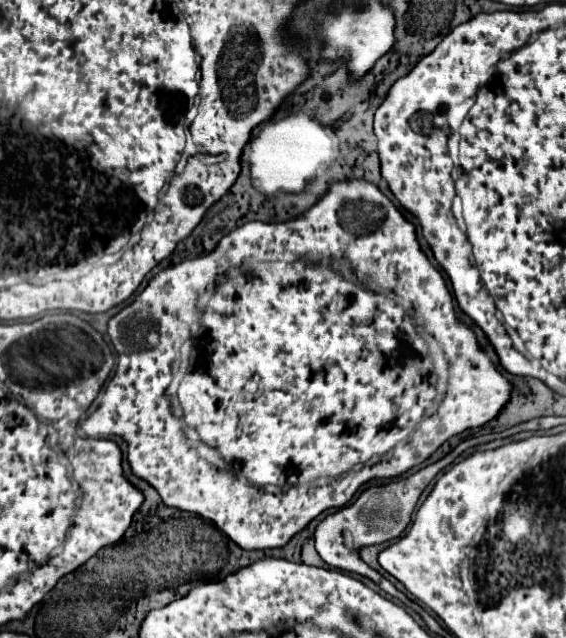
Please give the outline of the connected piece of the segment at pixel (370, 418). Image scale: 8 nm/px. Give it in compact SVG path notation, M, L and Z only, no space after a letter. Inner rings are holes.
M345 179L345 181L337 181L337 183L333 183L331 187L329 187L329 191L323 195L323 199L319 199L311 209L307 209L307 213L301 213L299 217L295 217L295 219L291 219L291 221L285 221L285 223L263 223L259 221L251 221L247 222L241 227L237 227L235 231L231 231L219 241L219 245L215 247L215 251L213 253L209 253L207 257L197 257L197 259L187 259L187 261L183 261L183 263L179 263L179 265L173 265L173 267L167 267L167 269L163 269L163 271L159 271L153 279L149 279L149 283L147 283L147 287L135 297L135 301L131 303L131 305L127 305L125 309L121 309L115 317L111 317L109 319L109 325L107 325L107 333L109 333L109 337L111 337L111 343L113 343L113 347L115 347L115 351L117 351L117 369L115 369L115 375L113 375L113 379L107 383L107 387L105 387L105 393L103 393L103 399L101 399L101 403L99 403L99 407L97 409L93 409L89 415L87 415L87 419L83 419L83 423L81 423L81 429L85 431L85 435L87 437L93 437L93 439L105 439L105 437L111 437L111 435L119 435L119 437L123 437L127 443L129 443L129 455L127 455L127 459L129 459L129 465L131 465L131 473L135 475L135 477L139 477L139 479L143 479L143 481L147 481L151 487L155 487L157 489L157 493L159 493L159 497L161 497L161 501L167 505L167 507L175 507L175 509L181 509L181 511L191 511L191 513L197 513L197 515L201 515L201 517L205 517L205 519L211 519L233 543L237 543L241 549L271 549L271 547L283 547L283 545L287 545L291 539L293 539L293 535L295 533L299 533L303 527L307 527L309 525L309 521L313 521L317 515L321 515L323 511L327 511L327 509L341 509L343 505L347 505L349 501L351 501L351 497L359 491L359 487L361 485L365 485L367 481L373 481L373 479L393 479L393 477L399 477L399 475L403 475L403 473L407 473L409 469L413 469L415 465L419 465L419 463L423 463L423 461L427 461L449 437L453 437L453 435L457 435L457 433L461 433L461 431L465 431L465 429L475 429L475 427L483 427L483 425L487 425L491 419L495 419L501 411L503 411L503 407L511 401L511 391L513 391L513 385L505 379L505 375L497 369L497 365L493 363L493 359L489 359L489 355L479 347L479 341L477 341L477 335L475 335L475 331L467 325L467 323L463 323L459 317L457 317L457 313L455 313L455 305L453 303L449 303L449 307L447 307L447 303L445 303L445 295L451 295L449 293L449 289L447 289L447 285L445 285L445 279L441 277L441 273L429 263L429 259L425 257L425 253L421 251L421 247L419 247L419 241L417 241L417 233L415 233L415 225L413 223L409 223L405 217L403 217L403 213L379 191L379 187L375 185L375 183L371 183L371 181L365 181L365 179ZM313 211L319 211L317 215L313 215ZM267 249L287 249L287 251L293 251L295 255L299 255L299 257L307 257L307 259L299 259L299 261L293 261L293 263L287 263L287 261L279 261L279 259L257 259L257 261L253 261L251 259L251 255L263 255ZM327 259L333 259L333 261L339 261L339 259L345 259L345 261L349 261L357 271L365 271L365 273L369 273L371 275L371 279L375 281L375 285L379 287L379 289L383 289L383 291L387 291L387 293L375 293L375 291L371 291L371 289L367 289L367 287L361 287L353 277L347 277L345 273L343 273L343 269L337 269L337 267L331 267L331 265L307 265L307 263L317 263L317 261L327 261ZM245 263L249 263L247 265L247 269L243 269L237 277L229 277L229 279L225 279L225 281L221 281L219 285L213 285L215 281L219 281L219 279L223 279L225 277L225 273L227 273L227 269L231 267L231 265L237 265L237 267L241 267L241 265L245 265ZM387 271L395 271L393 273L393 277L387 277ZM209 287L213 287L213 295L209 297L209 301L207 301L207 305L205 305L205 309L203 309L203 317L201 317L201 321L199 320L198 314L198 306L197 306L197 297L199 295L203 295L203 293L207 293L209 291ZM389 291L391 293L395 293L397 297L405 297L405 295L415 295L415 297L419 297L419 295L431 295L431 297L419 297L419 301L413 301L413 305L411 305L411 309L413 309L413 315L415 315L415 319L417 319L417 323L421 325L421 327L425 327L435 339L437 339L437 343L439 343L439 347L443 349L443 353L445 353L445 359L449 361L449 381L447 381L447 387L449 387L449 391L445 393L445 397L443 397L443 403L437 407L437 411L435 411L435 389L433 389L433 385L435 385L435 381L431 381L429 379L429 371L433 371L433 365L431 365L431 355L429 355L429 347L427 347L427 341L423 339L423 337L419 337L417 335L417 331L415 331L415 319L411 317L411 315L407 315L407 311L405 311L405 307L403 305L397 305L395 303L395 299L393 297L389 297ZM194 335L199 335L199 345L197 345L197 355L195 355L195 359L191 361L191 365L189 365L189 371L187 371L187 375L183 377L183 381L181 381L181 387L179 387L179 391L177 391L177 399L179 399L179 403L181 403L181 409L183 409L183 423L185 423L185 427L187 429L197 429L197 433L199 433L199 439L203 441L203 443L207 443L209 447L215 447L217 451L219 451L219 455L223 457L223 459L227 459L227 461L231 461L231 463L235 463L235 471L219 471L217 467L213 467L213 465L209 465L207 461L197 461L199 457L197 457L197 451L195 449L189 449L187 447L187 441L185 441L185 429L183 429L183 423L181 423L181 419L177 419L177 417L173 417L173 413L171 413L171 407L169 407L169 401L165 399L165 389L167 389L167 385L169 385L169 381L171 381L171 377L173 377L173 365L179 361L177 359L177 355L179 355L179 347L184 344L185 341L192 341ZM373 457L385 457L383 461L379 461L377 465L367 465L367 467L363 467L361 471L355 471L355 465L365 465L369 459L373 459ZM267 485L277 485L279 489L285 489L285 493L279 493L279 495L273 495L273 493L267 493L265 491L265 487Z

